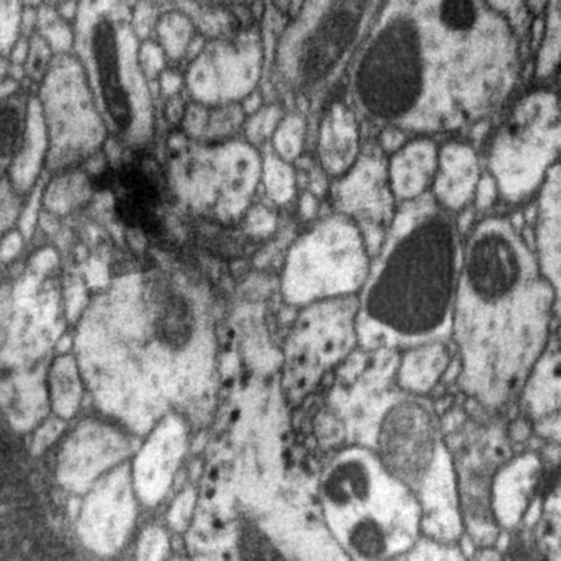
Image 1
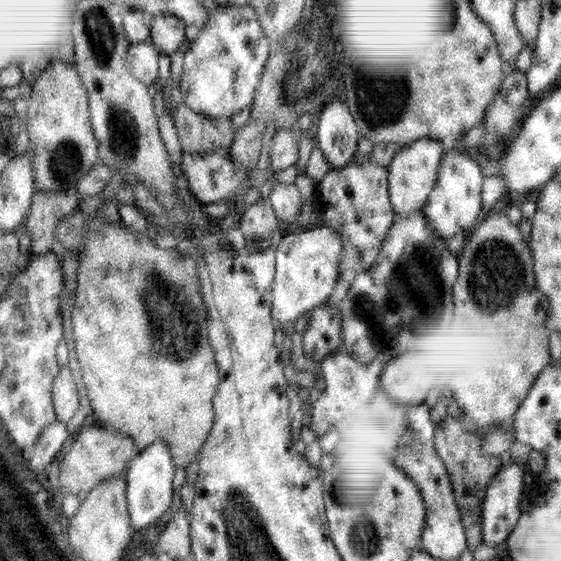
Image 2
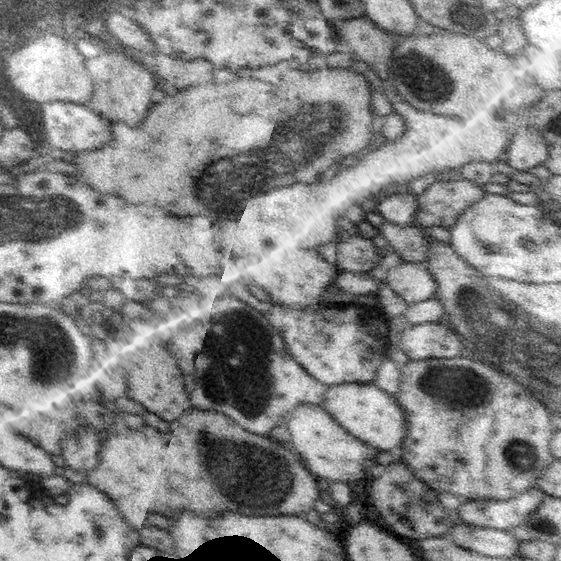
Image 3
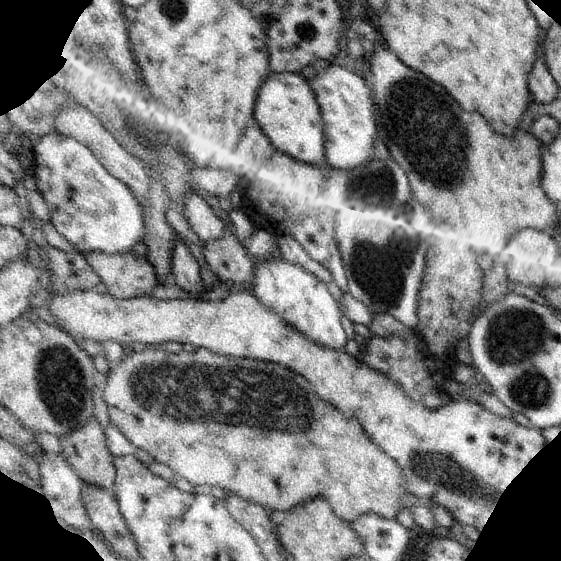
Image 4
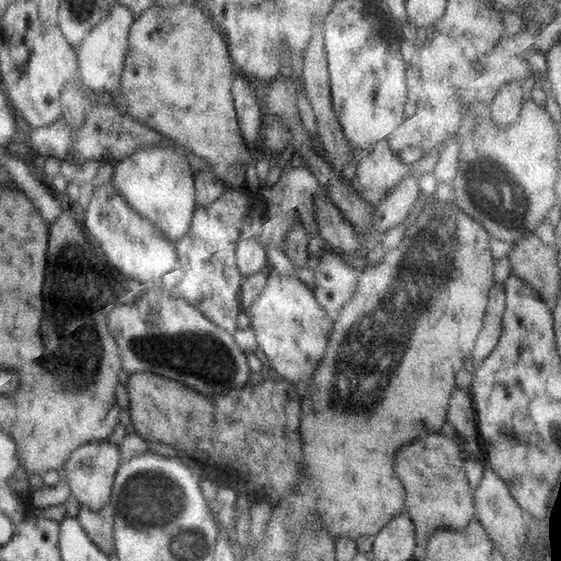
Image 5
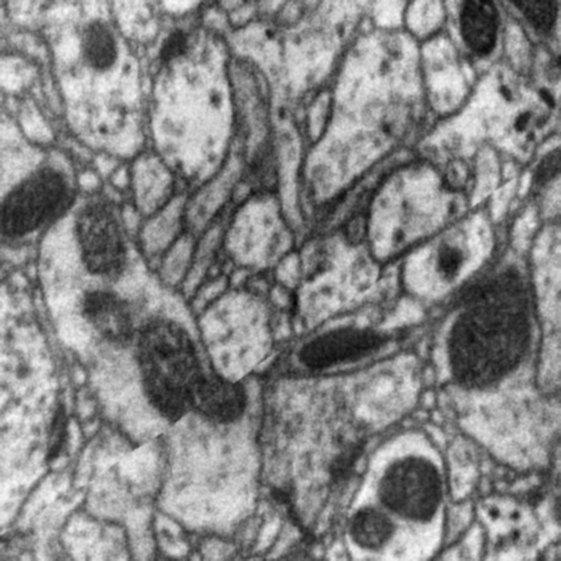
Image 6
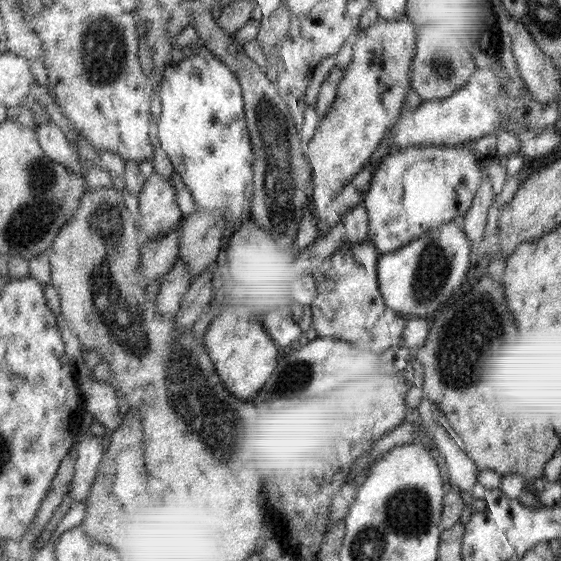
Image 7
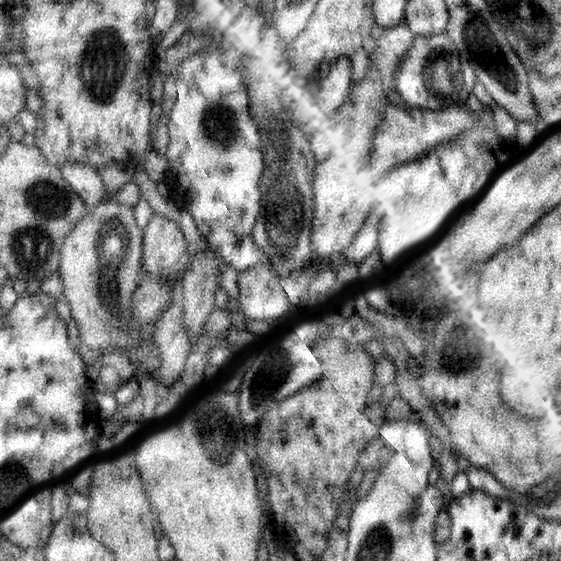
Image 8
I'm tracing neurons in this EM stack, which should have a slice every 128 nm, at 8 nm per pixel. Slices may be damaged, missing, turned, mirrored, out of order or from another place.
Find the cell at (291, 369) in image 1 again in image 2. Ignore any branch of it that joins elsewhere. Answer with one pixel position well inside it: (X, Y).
(323, 336)

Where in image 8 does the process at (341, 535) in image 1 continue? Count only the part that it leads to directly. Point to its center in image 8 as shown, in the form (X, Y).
(393, 552)

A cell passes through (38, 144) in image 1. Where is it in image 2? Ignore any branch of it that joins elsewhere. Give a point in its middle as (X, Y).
(11, 204)

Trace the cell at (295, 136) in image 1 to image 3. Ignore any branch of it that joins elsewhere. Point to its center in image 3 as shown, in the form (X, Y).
(411, 283)

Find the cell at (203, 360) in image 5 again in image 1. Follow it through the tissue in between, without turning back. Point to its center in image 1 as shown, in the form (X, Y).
(410, 300)

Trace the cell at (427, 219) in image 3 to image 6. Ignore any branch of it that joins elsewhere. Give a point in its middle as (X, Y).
(153, 183)

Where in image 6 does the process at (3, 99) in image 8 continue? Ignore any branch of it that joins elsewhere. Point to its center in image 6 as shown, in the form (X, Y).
(14, 74)

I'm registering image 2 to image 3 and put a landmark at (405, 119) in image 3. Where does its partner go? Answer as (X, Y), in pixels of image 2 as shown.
(105, 180)

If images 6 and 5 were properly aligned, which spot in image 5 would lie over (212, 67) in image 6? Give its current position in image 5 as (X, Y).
(351, 51)

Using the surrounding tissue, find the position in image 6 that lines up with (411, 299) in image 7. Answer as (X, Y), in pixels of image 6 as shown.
(426, 303)

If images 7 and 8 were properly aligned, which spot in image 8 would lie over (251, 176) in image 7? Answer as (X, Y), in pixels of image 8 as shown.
(252, 171)

